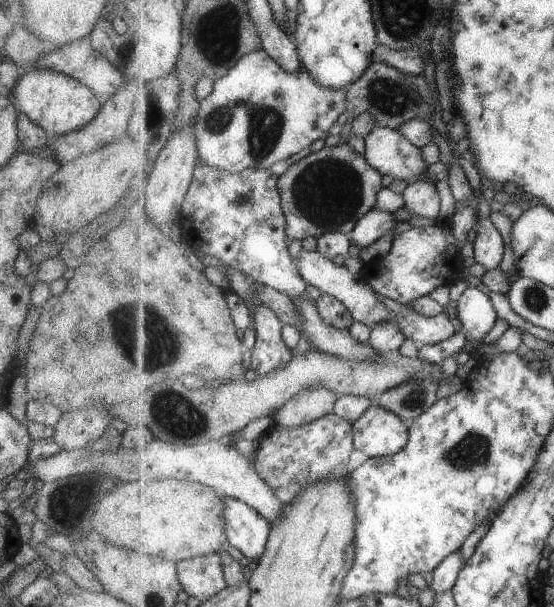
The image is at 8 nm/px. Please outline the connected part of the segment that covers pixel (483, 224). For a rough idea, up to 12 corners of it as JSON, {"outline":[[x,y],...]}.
{"outline":[[478,218],[475,259],[487,270],[505,260],[505,236]]}

